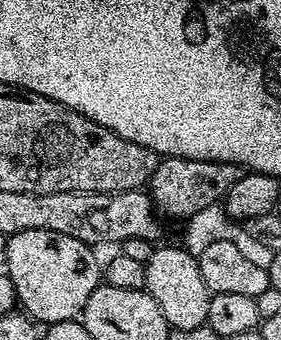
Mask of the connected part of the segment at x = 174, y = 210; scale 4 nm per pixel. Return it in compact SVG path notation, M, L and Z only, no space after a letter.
M164 157L152 174L150 194L161 216L169 215L172 219L187 221L194 213L206 209L206 205L220 203L228 194L230 185L234 185L234 181L238 181L245 173L245 168L239 167L236 163L211 163Z

